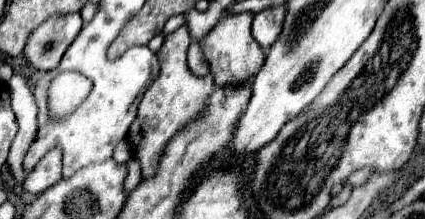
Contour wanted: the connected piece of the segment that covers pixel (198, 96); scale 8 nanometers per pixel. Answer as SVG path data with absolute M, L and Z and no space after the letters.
M181 26L173 34L165 36L165 42L157 52L157 60L161 68L159 76L145 90L139 102L139 114L129 128L133 156L141 162L143 178L149 178L155 174L155 168L165 150L165 144L173 138L177 130L183 128L183 124L187 124L189 120L193 120L193 116L197 116L197 112L201 112L201 108L205 106L205 100L215 88L211 74L201 78L189 72L187 60L185 60L189 44L191 44L191 36L187 32L187 26Z

